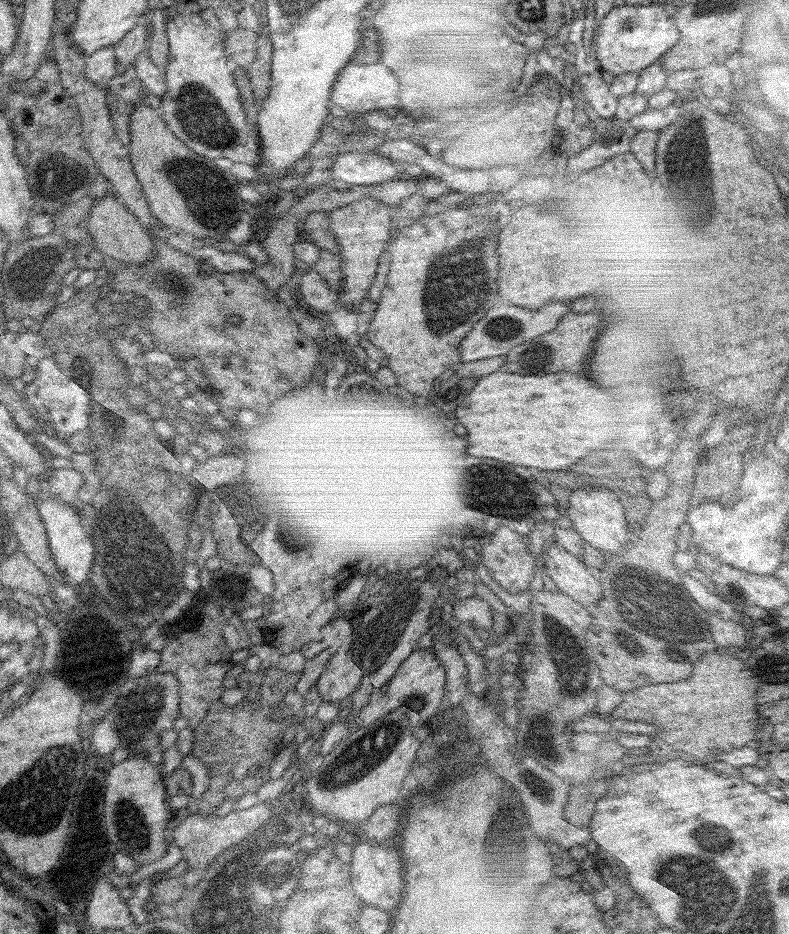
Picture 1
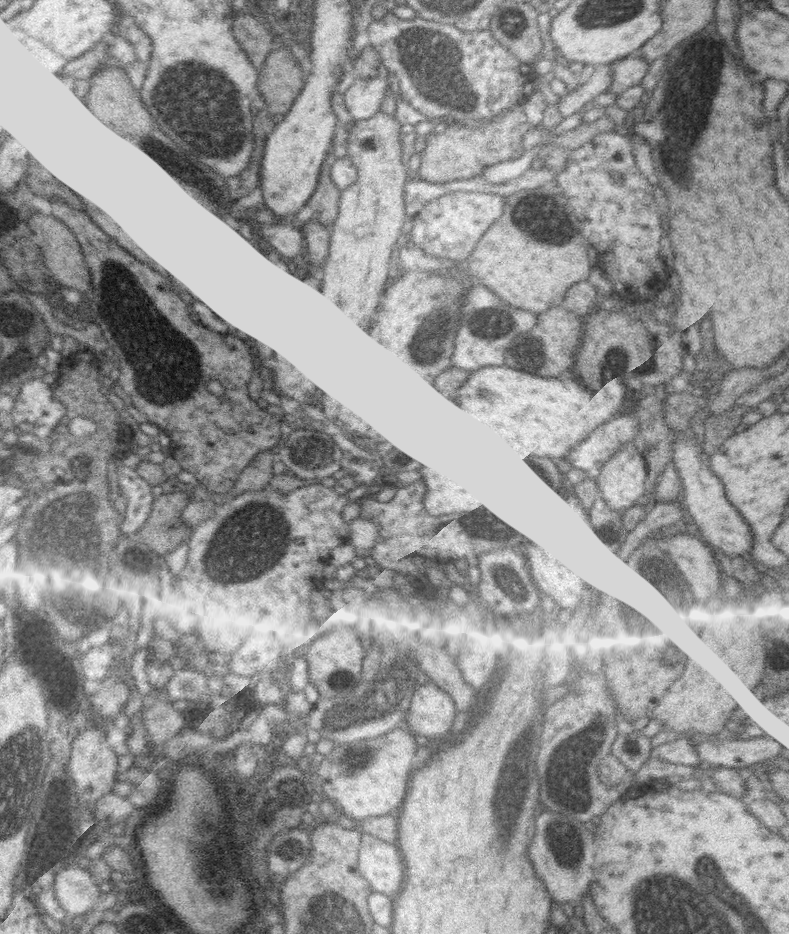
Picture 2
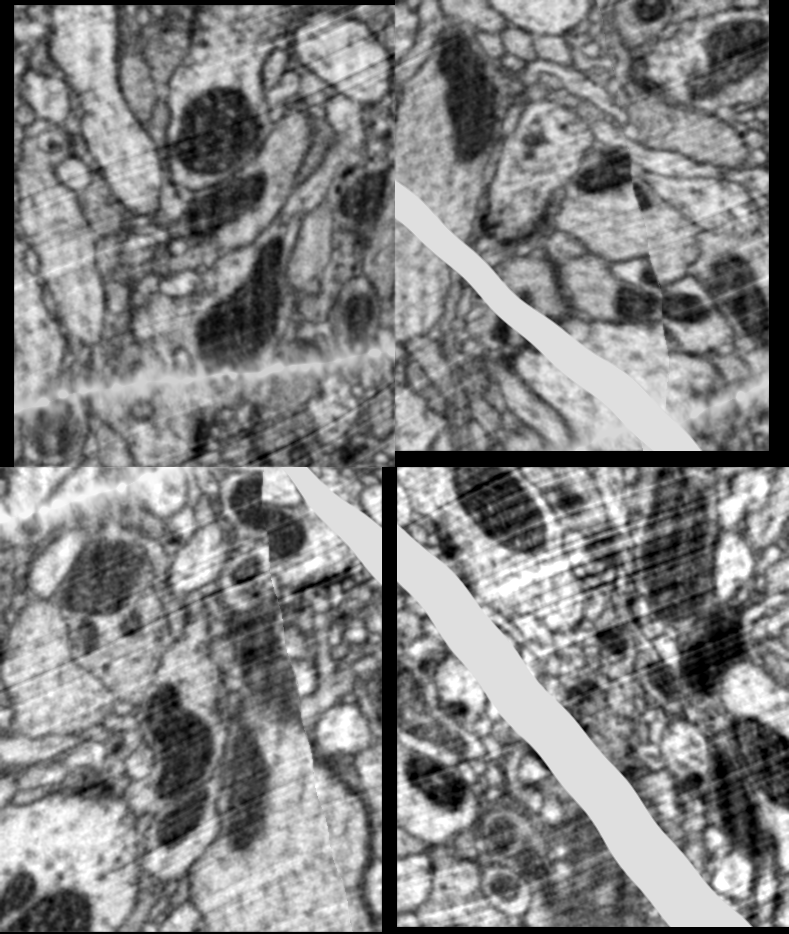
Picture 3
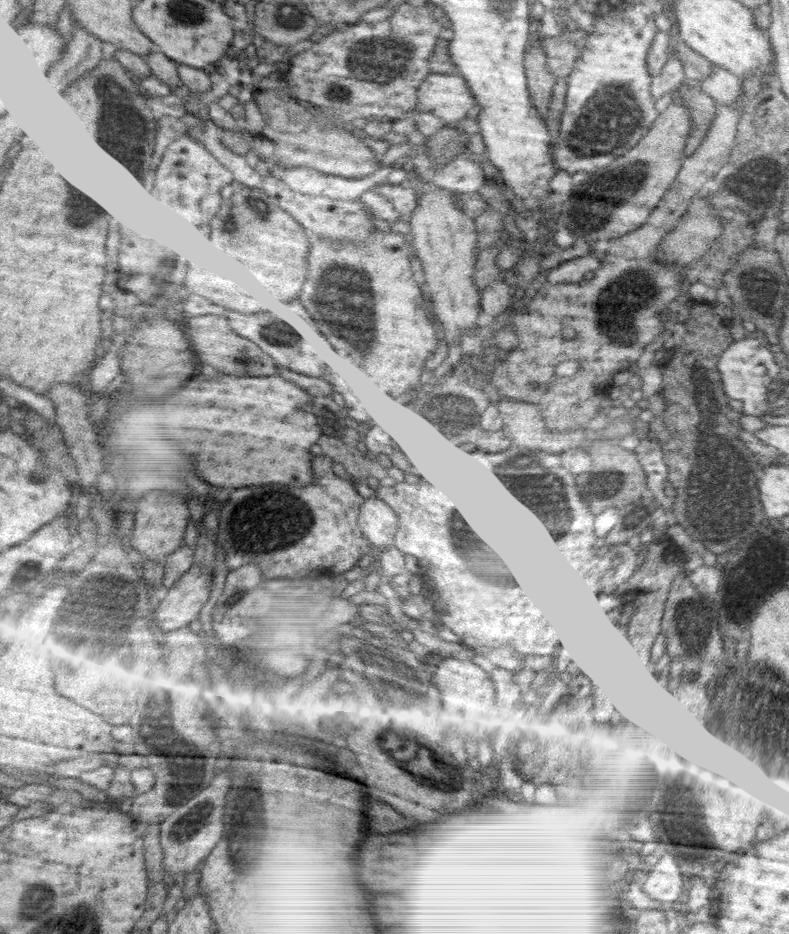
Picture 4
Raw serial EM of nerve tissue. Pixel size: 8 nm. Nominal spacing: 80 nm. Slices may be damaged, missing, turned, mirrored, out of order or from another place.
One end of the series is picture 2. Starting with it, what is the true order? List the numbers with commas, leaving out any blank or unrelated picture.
2, 3, 4, 1

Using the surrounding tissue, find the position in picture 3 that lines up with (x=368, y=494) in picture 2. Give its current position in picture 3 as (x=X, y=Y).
(x=365, y=468)

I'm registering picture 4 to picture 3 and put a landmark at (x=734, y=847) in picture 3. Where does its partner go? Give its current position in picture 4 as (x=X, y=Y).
(x=672, y=851)

